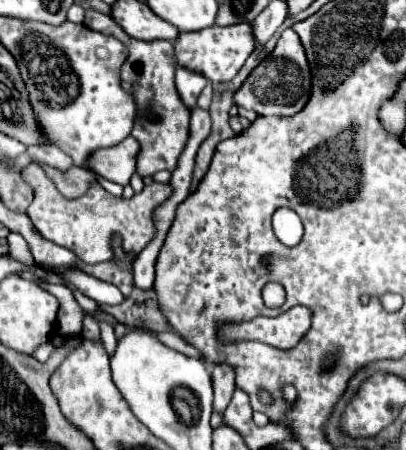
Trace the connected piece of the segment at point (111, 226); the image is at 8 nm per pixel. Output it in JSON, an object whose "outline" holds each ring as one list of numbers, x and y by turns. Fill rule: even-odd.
{"outline":[[28,164,22,170,22,178,34,192,34,198,32,198,26,214,32,220,32,224,36,226,36,230,46,240,50,240,58,246,64,246,64,248,72,248,72,252,86,264,112,262,116,258,110,248,112,234,122,236,122,246,124,246,126,254,138,256,154,240,154,234,156,234,154,210,158,206,162,206,162,202,166,202,172,194,170,182,168,184,152,182,150,186,144,186,144,190,140,194,126,200,126,198,116,198,116,196,108,194,102,186,94,184,88,190,88,194,84,194,76,200,70,200,58,192,58,188,50,180,50,176,38,164]]}

